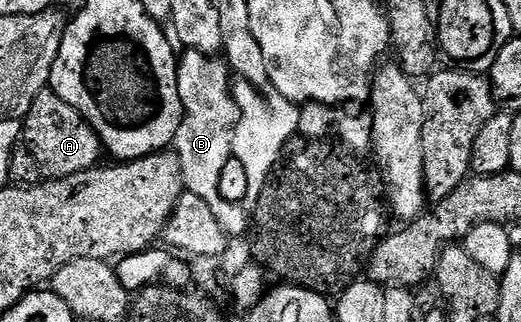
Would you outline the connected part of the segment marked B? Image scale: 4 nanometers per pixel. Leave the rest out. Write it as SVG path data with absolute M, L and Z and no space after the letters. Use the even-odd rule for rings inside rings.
M188 50L179 57L178 94L182 98L184 120L176 131L174 151L179 159L180 178L185 191L197 194L210 206L214 218L230 238L245 235L250 228L246 208L225 199L220 190L222 170L226 170L229 160L233 159L232 136L239 115L233 83L227 63L215 55Z

